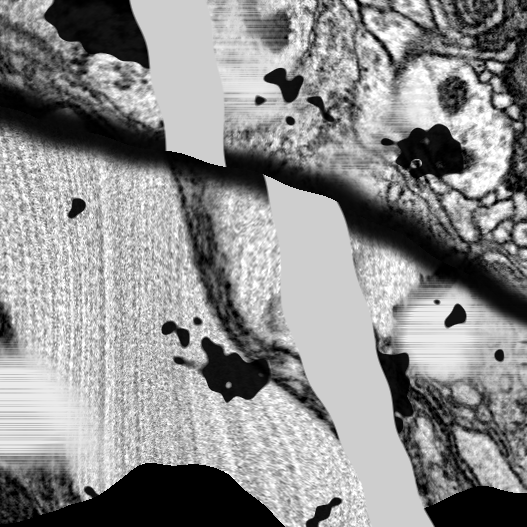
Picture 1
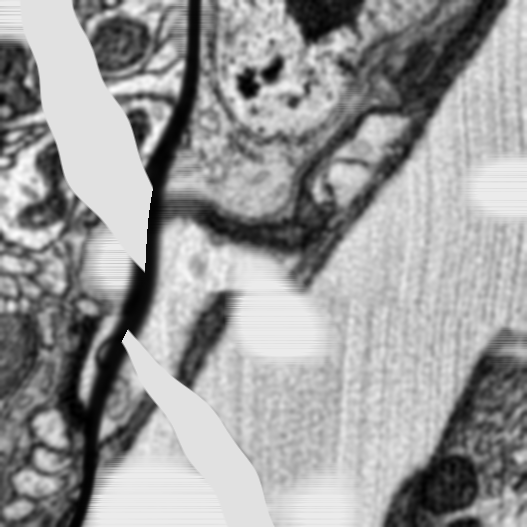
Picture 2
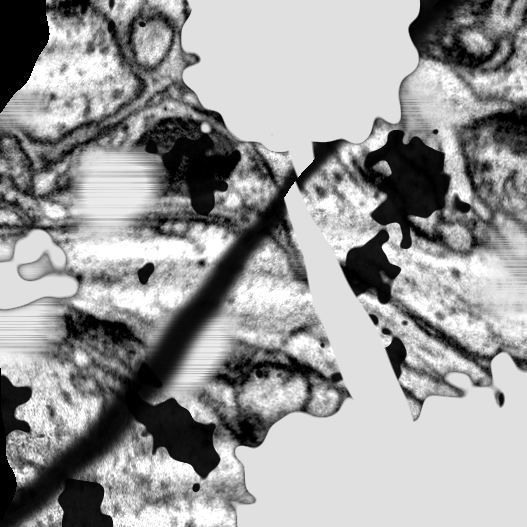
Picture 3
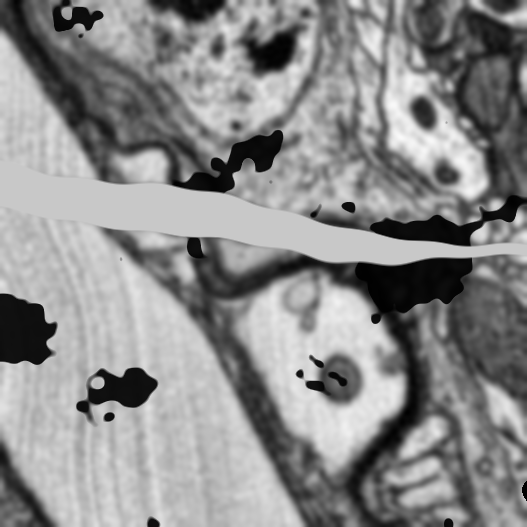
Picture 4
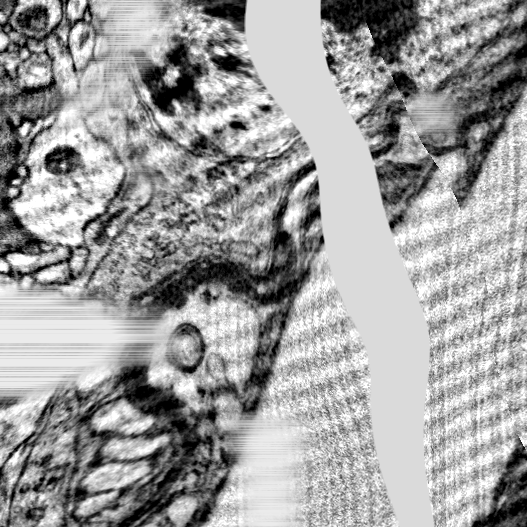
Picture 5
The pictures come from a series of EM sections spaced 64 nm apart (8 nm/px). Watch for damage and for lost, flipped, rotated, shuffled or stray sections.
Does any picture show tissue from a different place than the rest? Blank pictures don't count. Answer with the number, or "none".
3

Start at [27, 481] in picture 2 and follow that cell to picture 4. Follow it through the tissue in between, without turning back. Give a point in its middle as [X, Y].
[438, 492]

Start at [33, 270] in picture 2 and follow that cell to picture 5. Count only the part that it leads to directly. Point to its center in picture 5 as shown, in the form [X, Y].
[58, 274]

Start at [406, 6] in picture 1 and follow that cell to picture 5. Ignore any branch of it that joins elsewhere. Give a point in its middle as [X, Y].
[81, 41]

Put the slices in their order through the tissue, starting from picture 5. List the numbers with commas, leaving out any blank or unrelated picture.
5, 4, 1, 2

